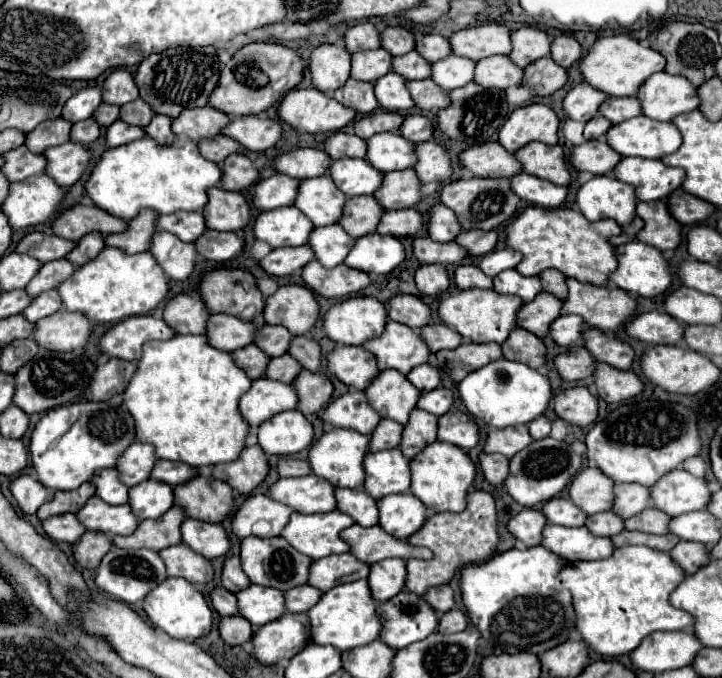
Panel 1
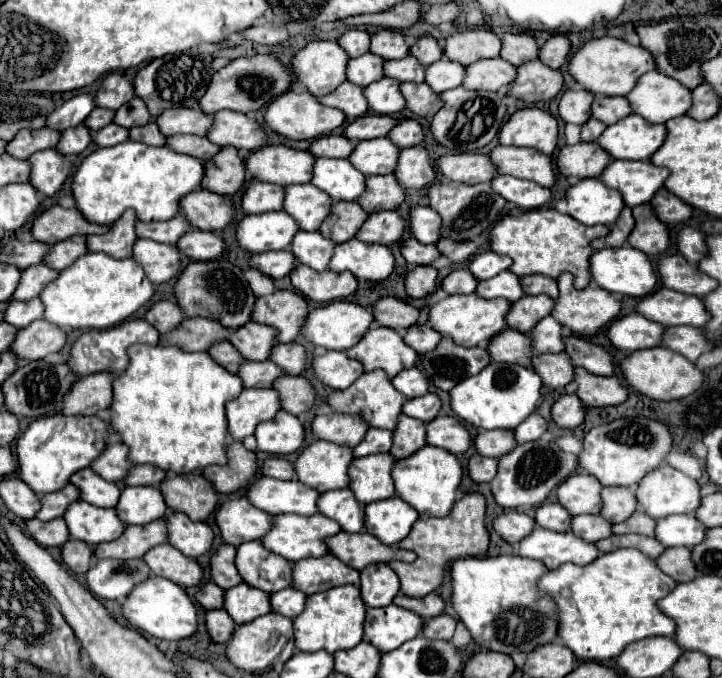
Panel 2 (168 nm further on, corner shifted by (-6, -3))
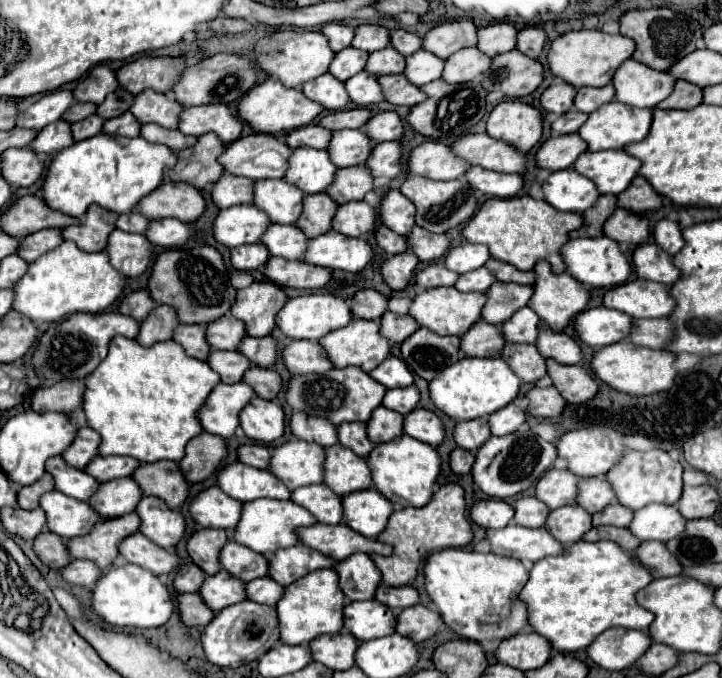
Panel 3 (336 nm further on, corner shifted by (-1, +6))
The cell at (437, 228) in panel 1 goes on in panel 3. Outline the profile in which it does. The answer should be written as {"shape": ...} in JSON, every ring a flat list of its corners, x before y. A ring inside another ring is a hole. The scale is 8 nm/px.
{"shape":[[396,189,384,193,378,219,398,235,408,235,414,227,414,205]]}

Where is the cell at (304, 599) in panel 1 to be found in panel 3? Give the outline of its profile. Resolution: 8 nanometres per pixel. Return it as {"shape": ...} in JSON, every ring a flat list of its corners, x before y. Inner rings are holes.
{"shape":[[262,577,262,579,254,579,246,583,246,599,250,601,264,603,264,605,276,605,280,595,282,595,282,587,274,583,274,579,270,577]]}

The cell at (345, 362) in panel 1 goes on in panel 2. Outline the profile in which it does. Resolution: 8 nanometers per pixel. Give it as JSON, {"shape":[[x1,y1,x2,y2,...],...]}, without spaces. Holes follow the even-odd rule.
{"shape":[[329,350,313,358,313,370,323,384,335,390,345,390,363,374,363,364,349,358,345,352]]}

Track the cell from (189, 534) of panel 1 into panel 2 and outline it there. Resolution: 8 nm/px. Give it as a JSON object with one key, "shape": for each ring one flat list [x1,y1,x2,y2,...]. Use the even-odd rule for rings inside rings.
{"shape":[[175,512,167,518,169,528,169,544,179,548,189,558,199,558,207,554,213,546,215,534,209,524,193,522,185,514]]}

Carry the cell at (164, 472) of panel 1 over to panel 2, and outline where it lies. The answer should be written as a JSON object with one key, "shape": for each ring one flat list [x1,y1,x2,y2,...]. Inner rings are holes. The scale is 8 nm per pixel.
{"shape":[[137,464,131,470,131,476,127,476,125,486,159,486,167,478,167,472,161,468,155,468,153,464]]}

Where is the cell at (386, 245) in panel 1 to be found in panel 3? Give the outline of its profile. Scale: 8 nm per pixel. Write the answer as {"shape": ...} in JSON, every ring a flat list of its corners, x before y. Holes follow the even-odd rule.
{"shape":[[326,231,308,241,302,261,328,269,342,271,362,271,372,259,372,247,364,239,354,239,338,235,336,231]]}

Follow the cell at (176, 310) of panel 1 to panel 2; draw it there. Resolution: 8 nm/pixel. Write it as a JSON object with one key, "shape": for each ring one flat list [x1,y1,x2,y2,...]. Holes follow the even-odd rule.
{"shape":[[161,300,161,302,153,304,149,308,149,312,145,314,145,320,149,320,149,324,153,324,161,334,173,332,175,328,179,328,179,324,185,318,187,316,181,310,181,306,177,302,171,302,171,300]]}

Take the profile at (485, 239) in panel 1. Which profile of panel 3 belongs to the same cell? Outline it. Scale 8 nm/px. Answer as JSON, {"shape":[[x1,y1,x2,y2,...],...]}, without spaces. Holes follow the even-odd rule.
{"shape":[[414,227,408,233,408,249,420,259,420,261,434,261,440,259,448,251,448,237,430,233,422,227]]}

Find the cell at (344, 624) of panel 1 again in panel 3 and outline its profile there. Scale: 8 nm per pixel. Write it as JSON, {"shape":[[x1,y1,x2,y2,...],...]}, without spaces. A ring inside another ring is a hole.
{"shape":[[316,569,298,581,284,587,280,601,276,603,278,611,278,629,280,641,286,645,306,645,310,639,324,633,340,633,342,631,342,609,344,595,338,587,338,575,334,569]]}

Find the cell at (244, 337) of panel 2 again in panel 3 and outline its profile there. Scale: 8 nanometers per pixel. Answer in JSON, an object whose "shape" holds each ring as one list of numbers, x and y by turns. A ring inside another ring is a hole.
{"shape":[[230,313,218,317,214,323,206,325,206,341,212,349,228,349,236,351,238,343,244,337,244,327]]}

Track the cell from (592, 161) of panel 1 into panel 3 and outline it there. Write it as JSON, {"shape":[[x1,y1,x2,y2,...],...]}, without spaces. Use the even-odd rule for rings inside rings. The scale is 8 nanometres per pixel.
{"shape":[[578,133,558,135,544,141,536,153,536,167,546,171,560,171,574,165,580,153,586,151,586,143]]}

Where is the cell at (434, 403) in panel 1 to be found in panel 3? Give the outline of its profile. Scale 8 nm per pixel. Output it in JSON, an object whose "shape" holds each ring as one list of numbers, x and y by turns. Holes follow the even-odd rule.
{"shape":[[410,385,406,389,388,389,384,399,382,399,382,405,386,409,392,409,392,411,398,411,398,413,406,415,406,413,416,409,418,399,420,399,418,389,414,385]]}

